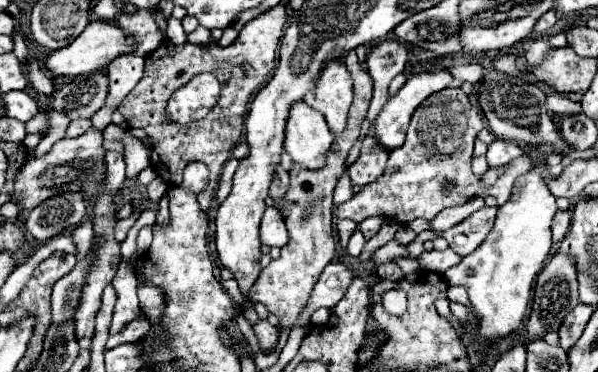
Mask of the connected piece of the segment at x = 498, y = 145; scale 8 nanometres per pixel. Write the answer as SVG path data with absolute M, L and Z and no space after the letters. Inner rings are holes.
M495 139L487 151L487 161L489 161L489 167L501 167L525 153L527 151L519 143L505 143L503 139Z

